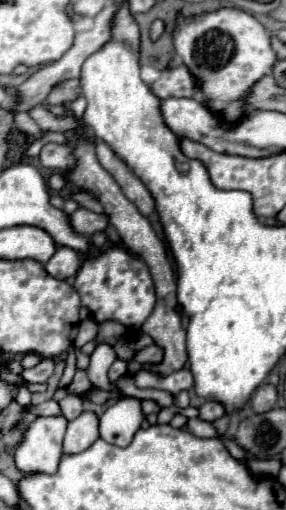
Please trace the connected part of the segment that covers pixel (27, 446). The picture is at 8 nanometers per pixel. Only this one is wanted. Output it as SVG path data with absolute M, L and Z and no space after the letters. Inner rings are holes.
M38 416L16 450L16 466L24 474L52 474L62 458L62 438L68 420L64 416Z

